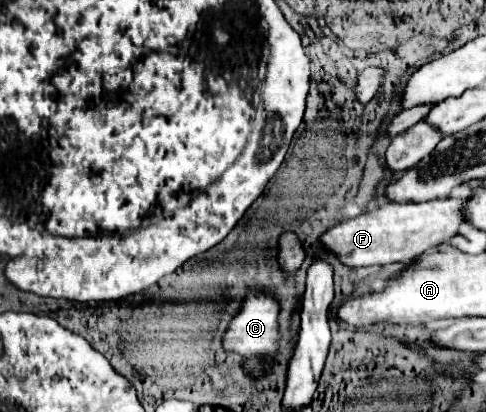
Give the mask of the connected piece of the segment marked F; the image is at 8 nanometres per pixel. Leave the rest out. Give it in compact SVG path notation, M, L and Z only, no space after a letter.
M449 197L441 201L383 205L379 209L367 211L359 217L347 219L331 227L321 237L321 241L329 251L333 251L349 267L387 265L397 261L407 263L459 233L459 227L467 223L465 203L467 203L465 197L459 197L459 199Z

